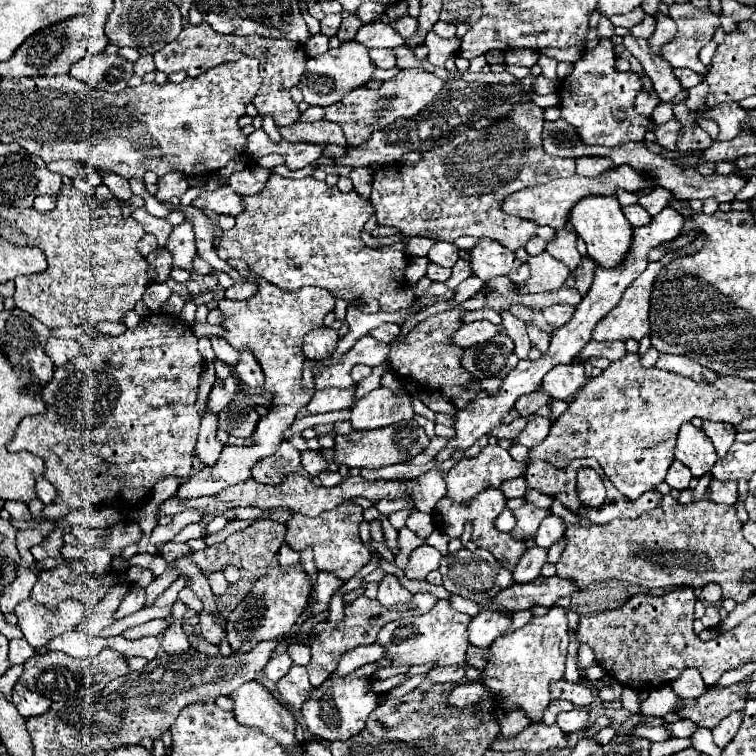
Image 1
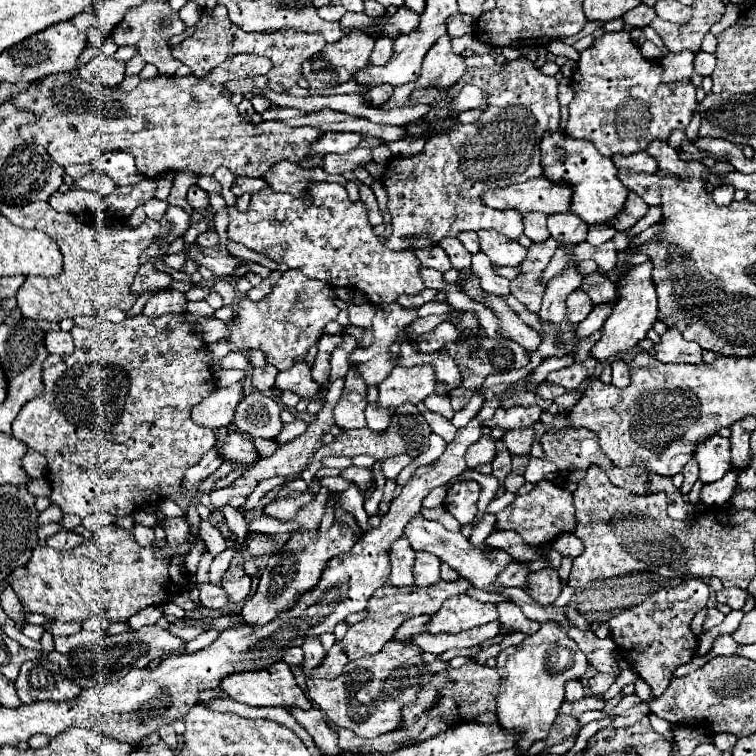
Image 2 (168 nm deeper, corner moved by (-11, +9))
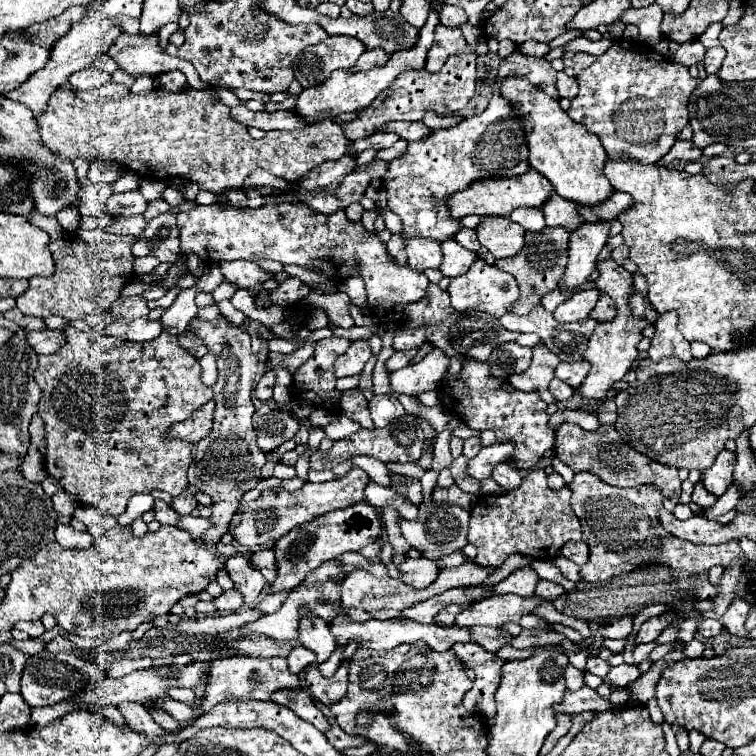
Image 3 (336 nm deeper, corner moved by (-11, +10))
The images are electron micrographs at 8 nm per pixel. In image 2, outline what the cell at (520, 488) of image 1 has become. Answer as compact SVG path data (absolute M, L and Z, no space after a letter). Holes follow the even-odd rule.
M509 473L509 475L507 475L507 479L505 479L505 489L507 489L507 491L511 491L511 493L517 493L523 485L525 485L525 477L523 477L523 475Z

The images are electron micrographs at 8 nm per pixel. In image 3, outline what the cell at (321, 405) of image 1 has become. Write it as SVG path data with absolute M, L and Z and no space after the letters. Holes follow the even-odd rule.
M413 348L413 350L407 350L407 352L395 352L395 354L385 362L387 370L389 370L389 372L395 372L395 370L399 370L399 368L405 368L405 366L411 362L411 358L417 356L417 352L419 352L419 348Z

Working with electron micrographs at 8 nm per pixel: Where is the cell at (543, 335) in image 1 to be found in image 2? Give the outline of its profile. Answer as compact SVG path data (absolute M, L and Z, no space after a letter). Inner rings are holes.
M575 267L565 269L561 275L553 277L547 283L545 295L543 295L543 305L539 311L539 317L551 325L555 325L559 331L573 327L573 323L567 323L567 313L565 313L565 297L581 287L583 275L577 273Z

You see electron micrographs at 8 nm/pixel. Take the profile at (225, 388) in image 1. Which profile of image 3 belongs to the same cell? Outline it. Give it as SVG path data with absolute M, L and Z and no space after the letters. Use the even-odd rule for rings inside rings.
M211 400L205 406L201 406L199 410L195 410L193 416L189 416L187 420L173 424L165 436L179 438L185 442L199 442L201 438L205 438L211 432L213 412L215 412L215 402Z

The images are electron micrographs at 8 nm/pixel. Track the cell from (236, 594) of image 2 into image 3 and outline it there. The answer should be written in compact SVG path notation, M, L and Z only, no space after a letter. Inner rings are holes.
M233 556L225 564L227 564L227 572L235 584L235 590L239 590L243 594L243 600L247 604L255 604L257 598L267 588L265 576L259 570L251 568L243 556Z

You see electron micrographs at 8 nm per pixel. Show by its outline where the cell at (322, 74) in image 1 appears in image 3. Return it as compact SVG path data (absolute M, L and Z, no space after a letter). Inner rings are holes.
M327 36L297 56L295 80L303 88L317 86L327 80L333 70L351 68L363 52L363 44L353 36Z

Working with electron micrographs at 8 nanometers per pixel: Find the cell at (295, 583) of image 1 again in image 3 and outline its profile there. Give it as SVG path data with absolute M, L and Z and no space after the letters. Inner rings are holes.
M361 502L351 508L343 508L339 512L327 512L325 516L315 518L301 528L293 528L275 544L275 558L277 558L277 580L271 584L271 594L291 590L305 580L309 572L319 568L319 564L327 560L335 560L343 552L357 552L363 546L375 542L381 536L381 524L377 512L371 504Z

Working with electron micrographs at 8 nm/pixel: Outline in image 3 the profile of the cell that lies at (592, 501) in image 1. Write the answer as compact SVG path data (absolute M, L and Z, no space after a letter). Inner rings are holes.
M579 472L567 484L573 492L571 508L577 514L581 528L583 528L583 542L587 542L591 556L589 562L581 566L583 582L595 584L605 582L615 576L633 572L641 566L649 566L647 554L655 554L655 558L663 564L729 564L735 558L745 558L743 550L739 548L739 540L729 540L727 544L719 546L703 546L683 542L669 532L657 520L659 510L659 494L653 486L639 486L639 488L615 488L601 482L591 472Z

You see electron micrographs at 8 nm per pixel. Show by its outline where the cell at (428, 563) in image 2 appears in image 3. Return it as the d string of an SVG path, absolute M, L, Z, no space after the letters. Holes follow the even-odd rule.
M407 558L397 568L399 568L399 578L413 588L427 588L429 584L435 582L439 574L439 568L431 564L431 560L427 558L415 558L415 560Z

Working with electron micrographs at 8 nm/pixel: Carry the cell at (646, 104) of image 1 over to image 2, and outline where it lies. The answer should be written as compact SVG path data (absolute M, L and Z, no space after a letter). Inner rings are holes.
M689 51L683 53L669 53L665 59L661 59L663 63L663 81L667 83L675 83L681 81L685 77L691 77L693 73L693 59L695 55Z

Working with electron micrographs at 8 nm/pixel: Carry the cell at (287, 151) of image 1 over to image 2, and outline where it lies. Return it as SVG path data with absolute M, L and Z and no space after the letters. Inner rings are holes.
M323 133L309 151L309 157L323 157L327 153L347 153L357 147L363 137L357 133Z

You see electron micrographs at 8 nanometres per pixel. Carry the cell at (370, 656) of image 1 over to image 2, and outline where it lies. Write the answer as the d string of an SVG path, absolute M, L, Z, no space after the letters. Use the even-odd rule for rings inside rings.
M419 615L419 617L411 617L411 619L407 619L407 621L397 629L397 633L395 633L393 639L403 641L403 643L411 643L411 637L417 635L417 633L421 633L421 631L425 629L423 623L425 623L427 619L429 619L429 615Z

